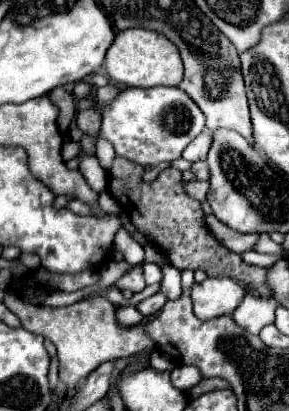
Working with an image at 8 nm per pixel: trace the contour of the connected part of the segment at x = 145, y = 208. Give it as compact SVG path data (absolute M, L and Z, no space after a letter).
M116 156L112 166L108 168L108 192L118 202L122 212L132 220L138 232L146 236L148 242L158 246L170 260L170 264L178 270L204 270L208 276L228 276L238 280L240 284L256 290L264 298L272 298L272 290L266 286L266 268L250 266L242 260L240 254L222 246L204 222L204 212L198 200L190 198L184 192L182 172L176 168L166 168L158 174L156 180L142 180L144 168Z

